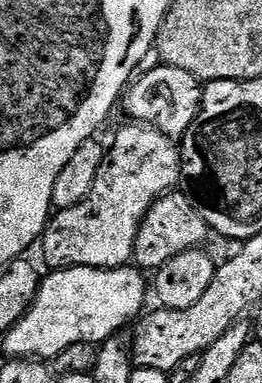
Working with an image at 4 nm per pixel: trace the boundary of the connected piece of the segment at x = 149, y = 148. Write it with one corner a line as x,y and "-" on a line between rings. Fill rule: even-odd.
129,122
108,145
103,166
91,194
79,206
62,208
50,219
39,249
50,269
124,268
132,261
135,238
147,210
159,197
178,187
181,180
181,149
174,137
164,136
150,124

